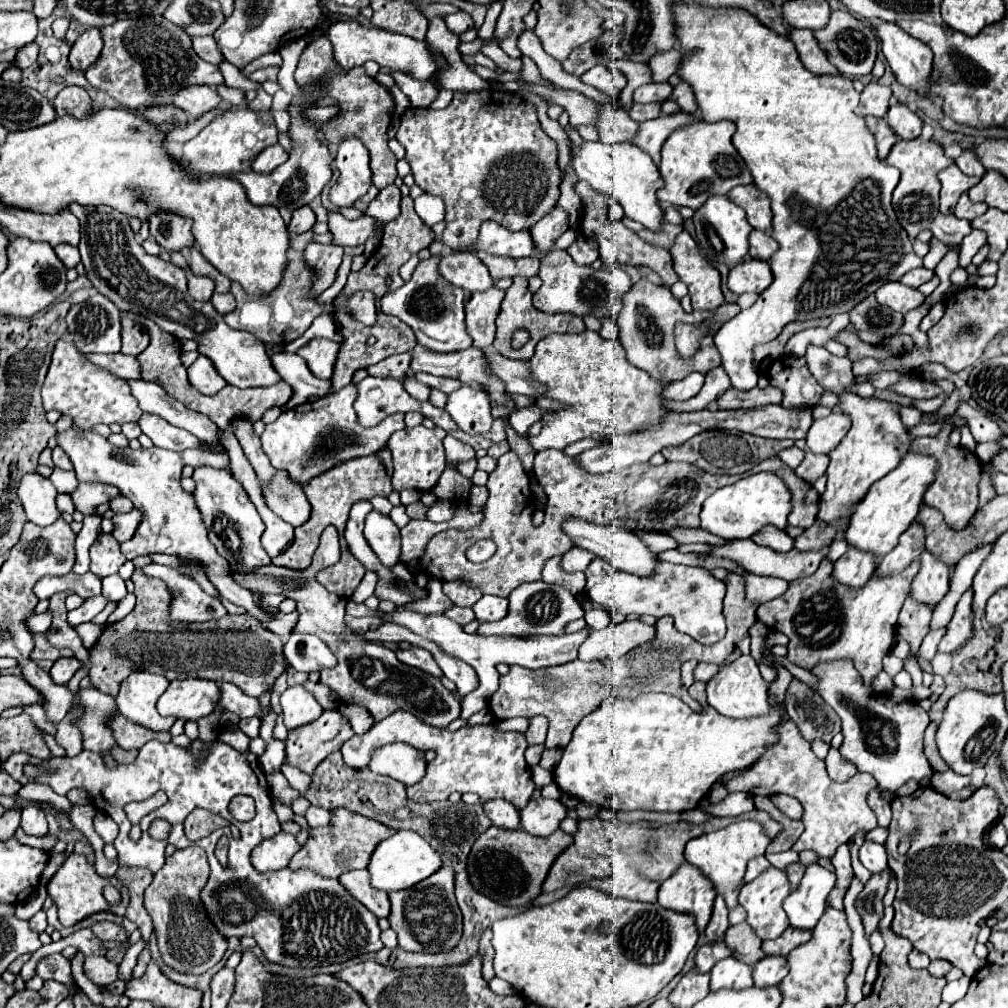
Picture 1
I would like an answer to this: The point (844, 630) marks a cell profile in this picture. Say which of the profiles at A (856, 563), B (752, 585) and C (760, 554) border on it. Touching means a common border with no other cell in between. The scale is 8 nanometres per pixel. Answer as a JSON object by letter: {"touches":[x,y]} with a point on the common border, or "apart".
{"A":{"touches":[845,584]},"B":{"touches":[776,597]},"C":{"touches":[809,574]}}

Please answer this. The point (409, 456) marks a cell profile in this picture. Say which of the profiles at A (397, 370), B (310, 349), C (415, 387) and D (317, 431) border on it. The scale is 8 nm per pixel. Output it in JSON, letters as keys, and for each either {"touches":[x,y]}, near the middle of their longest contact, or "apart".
{"A":"apart","B":"apart","C":"apart","D":{"touches":[393,433]}}

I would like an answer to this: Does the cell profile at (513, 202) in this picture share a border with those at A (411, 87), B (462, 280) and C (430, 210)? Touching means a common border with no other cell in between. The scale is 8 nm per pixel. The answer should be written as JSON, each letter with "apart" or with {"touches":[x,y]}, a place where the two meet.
{"A":{"touches":[420,107]},"B":{"touches":[458,251]},"C":{"touches":[440,198]}}

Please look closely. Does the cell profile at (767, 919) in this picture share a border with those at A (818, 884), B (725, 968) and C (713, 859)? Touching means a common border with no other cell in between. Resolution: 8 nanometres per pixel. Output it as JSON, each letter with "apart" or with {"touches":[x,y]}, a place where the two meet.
{"A":{"touches":[784,909]},"B":"apart","C":{"touches":[738,892]}}

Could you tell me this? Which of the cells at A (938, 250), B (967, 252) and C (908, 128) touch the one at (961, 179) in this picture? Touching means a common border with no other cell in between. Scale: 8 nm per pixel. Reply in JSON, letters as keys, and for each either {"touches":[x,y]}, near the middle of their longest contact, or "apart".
{"A":"apart","B":"apart","C":"apart"}

